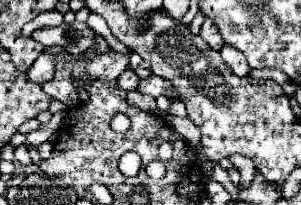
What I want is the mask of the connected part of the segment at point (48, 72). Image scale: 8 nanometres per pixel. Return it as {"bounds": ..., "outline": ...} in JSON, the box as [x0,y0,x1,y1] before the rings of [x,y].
{"bounds":[27,53,55,85],"outline":[[[43,53],[43,55],[39,55],[39,59],[29,67],[27,79],[29,79],[31,83],[41,85],[41,83],[45,83],[45,81],[49,81],[49,79],[53,77],[53,67],[55,67],[55,59],[51,59],[51,55]]]}

